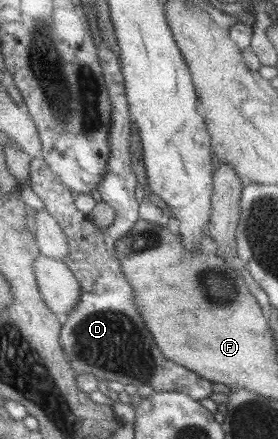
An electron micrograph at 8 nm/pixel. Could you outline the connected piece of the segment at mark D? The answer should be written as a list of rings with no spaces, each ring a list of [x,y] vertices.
[[[101,42],[97,57],[101,73],[111,102],[111,115],[108,125],[107,141],[109,146],[110,174],[118,174],[116,190],[116,215],[107,228],[98,228],[89,222],[88,217],[76,210],[74,193],[70,192],[49,170],[42,156],[29,161],[29,187],[44,203],[44,210],[54,218],[62,228],[68,247],[67,257],[63,263],[77,278],[80,287],[78,303],[72,312],[61,319],[58,340],[64,358],[71,366],[76,377],[90,374],[96,380],[116,380],[122,385],[133,384],[135,387],[149,384],[156,392],[182,392],[190,398],[200,400],[208,397],[211,382],[200,378],[191,370],[178,366],[163,358],[163,354],[154,342],[150,331],[146,328],[142,317],[134,307],[134,294],[126,282],[120,265],[115,259],[114,244],[118,238],[126,235],[138,220],[139,204],[135,200],[136,176],[130,169],[128,156],[128,132],[130,132],[131,116],[128,110],[121,63],[116,52],[106,49]]]

